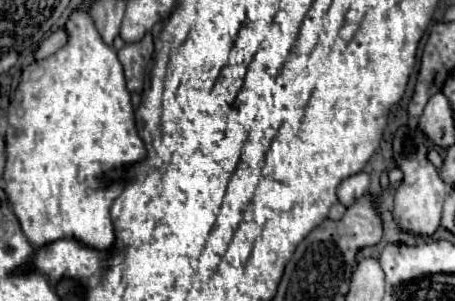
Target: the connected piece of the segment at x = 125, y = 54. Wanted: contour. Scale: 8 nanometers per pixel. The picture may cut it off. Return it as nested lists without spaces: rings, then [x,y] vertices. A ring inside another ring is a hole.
[[[147,34],[141,42],[123,46],[117,52],[119,62],[123,64],[123,70],[125,70],[125,80],[127,80],[129,92],[141,92],[143,90],[143,78],[145,78],[145,70],[149,66],[151,54],[153,54],[151,34]]]

